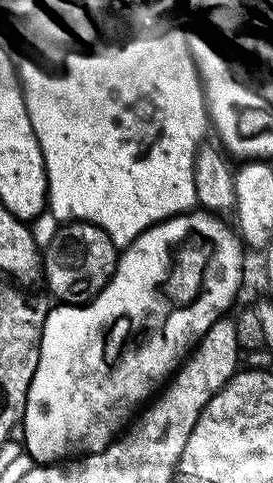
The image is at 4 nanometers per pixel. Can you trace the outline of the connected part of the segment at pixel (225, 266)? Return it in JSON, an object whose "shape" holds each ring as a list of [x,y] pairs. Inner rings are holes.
{"shape":[[[193,202],[173,216],[166,217],[153,224],[147,224],[145,228],[139,228],[130,239],[123,241],[116,257],[116,264],[112,267],[112,273],[102,282],[97,292],[92,293],[87,300],[79,302],[56,302],[48,310],[48,317],[44,323],[44,337],[42,338],[42,354],[40,365],[34,378],[34,386],[30,394],[30,402],[26,413],[26,425],[28,424],[30,447],[36,451],[41,458],[52,458],[55,452],[71,446],[75,440],[83,436],[96,436],[100,428],[116,428],[124,420],[124,412],[131,410],[135,404],[140,404],[148,396],[148,391],[155,384],[160,384],[164,379],[177,371],[178,365],[195,349],[200,339],[210,331],[218,321],[225,319],[233,307],[236,295],[244,288],[248,280],[248,255],[250,249],[242,234],[240,221],[236,220],[229,210],[212,211],[206,206]]]}

